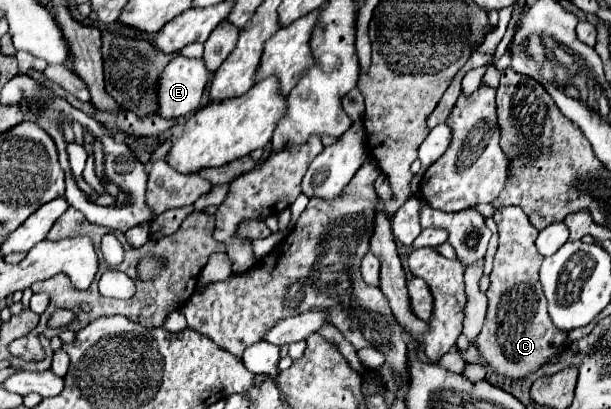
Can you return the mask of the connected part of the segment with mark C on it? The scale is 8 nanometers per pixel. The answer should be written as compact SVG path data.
M520 206L500 208L492 218L498 226L500 246L494 256L490 288L486 290L486 320L474 346L498 374L508 378L524 378L528 372L538 370L546 360L552 360L564 352L566 332L554 328L546 310L546 298L538 280L538 270L544 258L534 246L538 230L530 224Z

